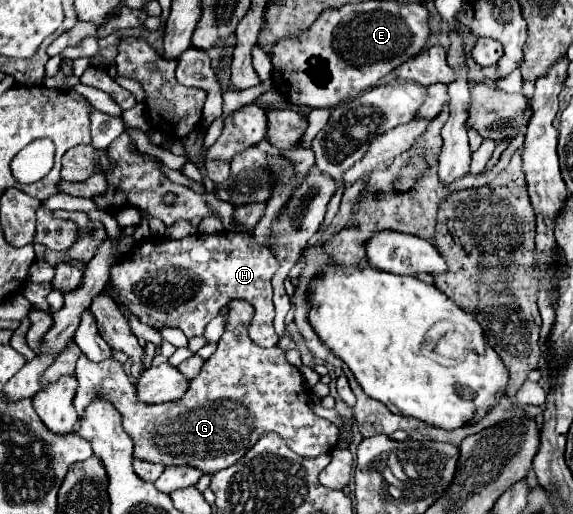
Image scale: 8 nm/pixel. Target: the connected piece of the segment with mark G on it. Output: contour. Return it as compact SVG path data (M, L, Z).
M231 300L227 308L229 308L227 324L221 340L217 342L217 350L213 352L209 360L205 360L203 364L205 370L199 372L189 382L185 396L173 402L155 404L155 406L141 404L135 398L135 384L127 380L121 362L117 362L115 358L103 360L103 362L91 362L87 356L81 356L77 360L77 370L75 370L79 388L73 398L73 406L79 418L83 418L83 412L87 410L87 404L91 404L91 400L97 400L97 398L109 400L115 406L115 410L123 416L123 428L135 444L135 458L153 462L153 464L163 464L163 466L193 466L193 468L199 468L203 474L215 474L235 464L249 448L253 448L253 444L265 432L277 432L285 440L285 444L303 458L317 458L321 454L329 454L337 446L339 428L333 422L319 418L313 412L311 390L307 388L303 374L285 360L283 348L279 346L261 348L249 338L247 328L255 312L251 304L247 304L245 300Z

